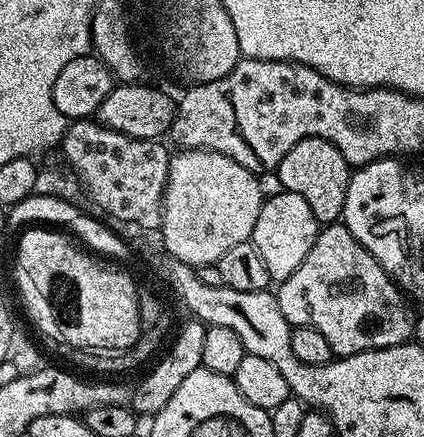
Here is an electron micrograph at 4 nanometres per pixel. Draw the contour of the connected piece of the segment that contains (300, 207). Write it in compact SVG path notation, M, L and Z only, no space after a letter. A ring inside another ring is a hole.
M285 191L265 200L264 206L258 211L258 223L254 223L251 243L258 247L258 255L262 255L262 260L266 262L266 271L270 271L273 282L290 279L290 275L294 275L294 271L302 267L302 259L306 259L310 247L314 247L314 239L320 234L321 228L320 222L314 219L314 211L310 211L310 203L306 203L302 195Z

